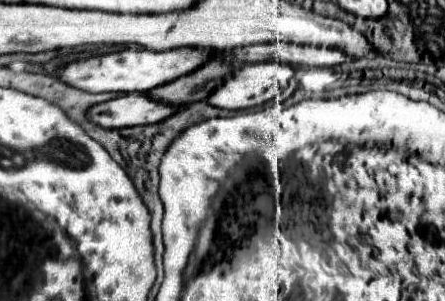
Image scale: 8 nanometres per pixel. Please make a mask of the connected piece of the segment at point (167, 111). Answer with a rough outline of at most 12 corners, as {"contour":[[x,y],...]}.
{"contour":[[147,95],[97,103],[87,119],[103,129],[157,123],[177,107]]}

